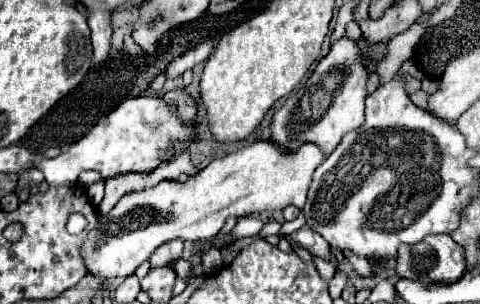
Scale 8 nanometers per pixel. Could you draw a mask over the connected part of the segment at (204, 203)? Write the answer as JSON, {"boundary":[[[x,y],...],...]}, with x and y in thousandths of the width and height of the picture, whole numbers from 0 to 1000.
{"boundary":[[[538,461],[529,474],[517,474],[504,493],[492,493],[483,507],[442,526],[425,559],[396,579],[388,599],[338,592],[317,618],[271,632],[250,651],[246,678],[238,678],[225,711],[204,717],[208,743],[196,763],[183,763],[183,789],[171,809],[175,862],[183,888],[213,921],[229,921],[242,908],[271,908],[342,796],[354,796],[367,783],[421,796],[421,789],[446,783],[475,717],[496,724],[521,704],[592,691],[596,678],[633,684],[654,559],[671,539],[671,526],[679,526],[679,507],[667,493],[663,474],[650,474],[650,467],[629,467],[617,493],[592,493],[571,461]]]}

